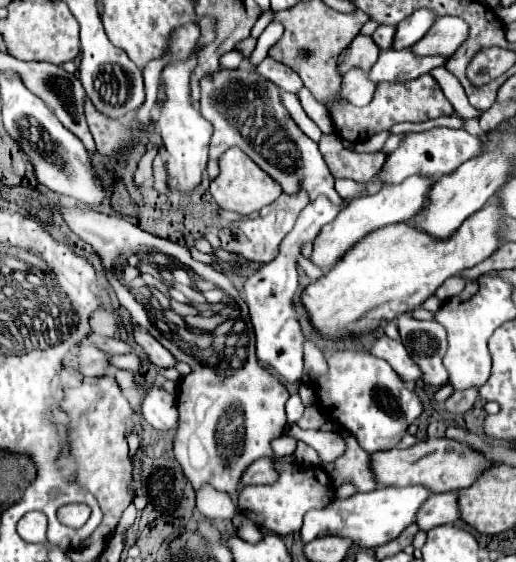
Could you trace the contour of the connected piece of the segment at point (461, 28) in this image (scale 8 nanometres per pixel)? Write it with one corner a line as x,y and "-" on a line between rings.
437,17
437,21
431,25
429,33
413,45
413,53
419,57
423,55
441,55
451,57
451,53
461,47
461,43
467,39
469,27
461,17

